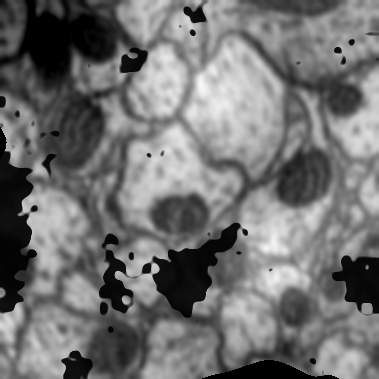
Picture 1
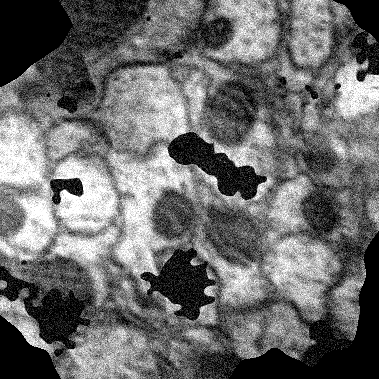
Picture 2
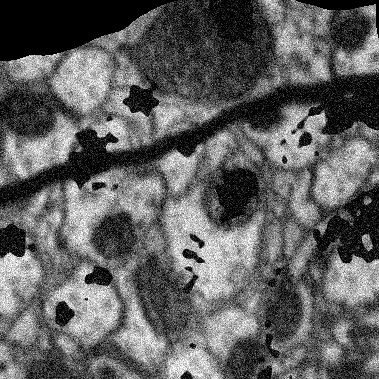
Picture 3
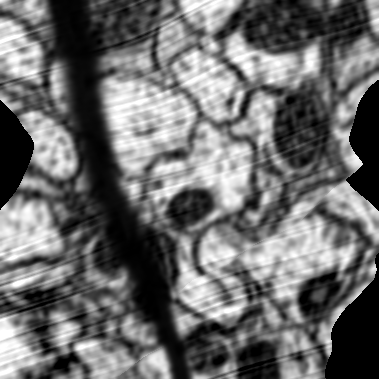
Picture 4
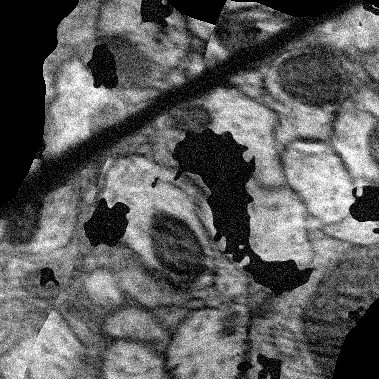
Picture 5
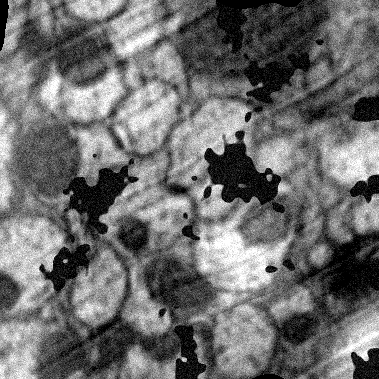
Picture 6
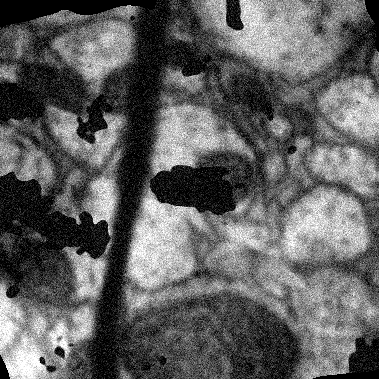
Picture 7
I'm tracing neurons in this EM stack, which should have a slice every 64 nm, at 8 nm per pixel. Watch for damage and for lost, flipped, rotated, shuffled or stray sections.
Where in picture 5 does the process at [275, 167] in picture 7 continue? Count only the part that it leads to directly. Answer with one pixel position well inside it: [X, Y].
[138, 286]

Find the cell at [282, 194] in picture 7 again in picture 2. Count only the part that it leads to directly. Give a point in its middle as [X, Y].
[267, 73]

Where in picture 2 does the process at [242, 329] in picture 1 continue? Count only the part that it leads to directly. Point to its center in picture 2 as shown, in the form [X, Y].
[300, 267]

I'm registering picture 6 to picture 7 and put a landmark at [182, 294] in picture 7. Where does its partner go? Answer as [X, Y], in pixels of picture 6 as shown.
[233, 85]

